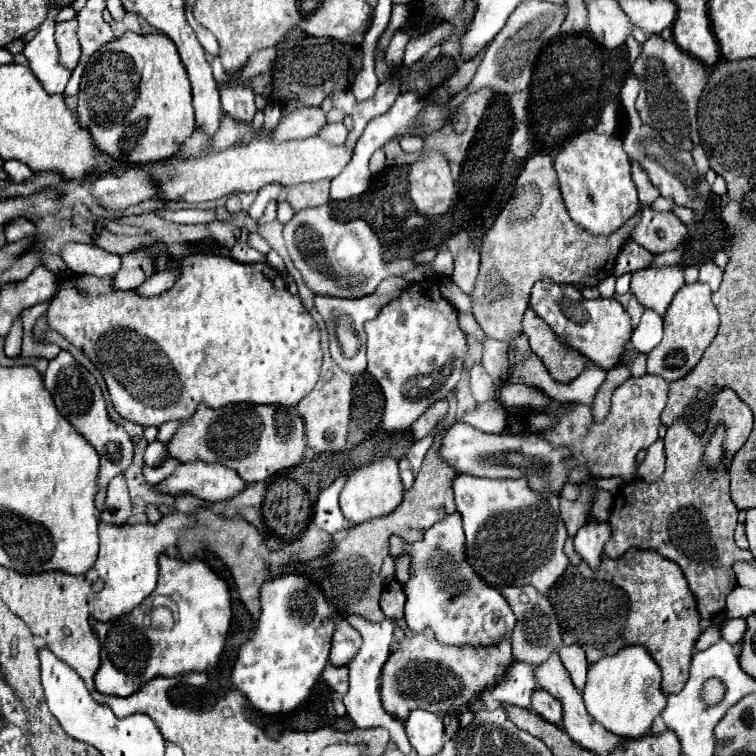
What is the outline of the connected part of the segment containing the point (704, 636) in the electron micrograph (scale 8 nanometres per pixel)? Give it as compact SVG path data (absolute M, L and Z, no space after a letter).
M710 626L710 628L706 628L702 634L700 634L700 638L698 638L698 642L696 642L696 650L700 652L700 650L704 650L704 648L710 648L714 642L718 642L720 640L720 626Z

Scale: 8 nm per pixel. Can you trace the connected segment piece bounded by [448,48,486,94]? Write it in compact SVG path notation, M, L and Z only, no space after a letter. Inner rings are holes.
M486 48L474 58L474 60L470 60L464 68L460 68L458 72L456 72L456 76L448 82L448 88L452 90L452 94L458 94L460 90L464 90L468 84L470 84L470 80L472 80L472 76L476 74L476 68L480 65L480 62L484 58Z

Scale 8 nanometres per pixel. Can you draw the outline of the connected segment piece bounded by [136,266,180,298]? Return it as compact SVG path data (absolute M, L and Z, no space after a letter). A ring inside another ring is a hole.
M180 266L178 268L172 268L172 270L156 272L154 276L150 276L146 282L142 282L136 288L136 294L142 296L142 298L156 298L156 296L168 292L176 284L178 276L180 276Z

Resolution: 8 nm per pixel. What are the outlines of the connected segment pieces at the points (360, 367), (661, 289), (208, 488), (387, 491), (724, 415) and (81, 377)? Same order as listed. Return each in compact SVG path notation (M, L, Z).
M390 276L380 282L376 292L372 296L364 298L354 298L354 300L344 300L344 298L334 298L334 296L314 296L314 306L318 314L324 318L326 328L328 328L328 340L330 340L330 352L334 362L344 368L350 374L362 374L366 370L366 332L364 332L364 322L372 320L384 304L396 300L400 292L404 290L404 284L408 284L400 276Z
M664 266L664 268L644 268L632 274L630 292L638 298L644 308L654 310L664 316L674 294L682 288L684 274L680 266Z
M190 462L180 464L166 480L154 484L154 488L168 496L192 494L204 502L224 502L234 498L240 490L244 490L242 478L222 466L222 464L204 464Z
M382 458L380 462L374 462L370 466L356 468L348 476L346 486L340 492L340 508L346 520L350 520L352 524L360 524L360 522L394 512L402 502L402 492L404 488L402 488L400 474L398 474L398 462L394 458Z
M722 388L714 398L716 400L712 412L728 432L728 436L724 438L724 452L736 454L750 436L752 412L730 388Z
M62 350L54 360L50 360L48 370L44 374L44 386L46 390L52 394L54 404L58 408L58 412L70 420L70 424L96 448L96 452L100 454L100 474L98 474L98 494L96 494L96 508L102 512L104 510L104 500L106 500L106 488L108 482L118 476L124 474L126 468L132 462L132 440L130 436L124 432L124 428L120 428L118 422L110 420L108 410L106 410L106 402L102 396L102 390L96 382L96 378L74 360L74 356L66 350Z

